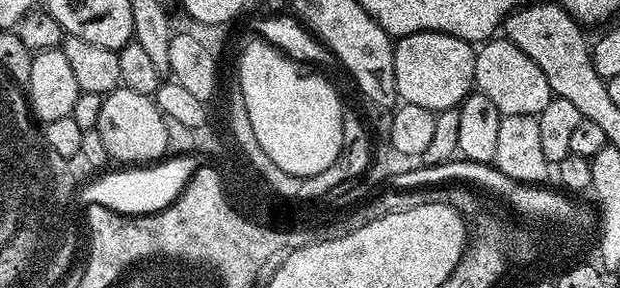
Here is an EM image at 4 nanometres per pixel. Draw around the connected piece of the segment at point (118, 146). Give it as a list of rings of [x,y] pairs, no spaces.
[[[119,86],[104,96],[96,130],[99,137],[103,137],[103,149],[107,149],[114,164],[148,165],[166,158],[170,150],[164,119],[165,116],[150,96]]]

